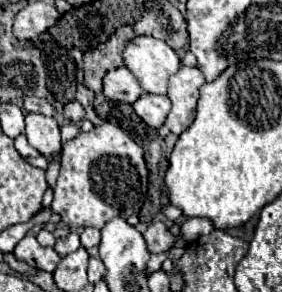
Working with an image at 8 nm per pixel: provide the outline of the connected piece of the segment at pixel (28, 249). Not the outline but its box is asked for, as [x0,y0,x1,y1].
[16,235,60,273]

